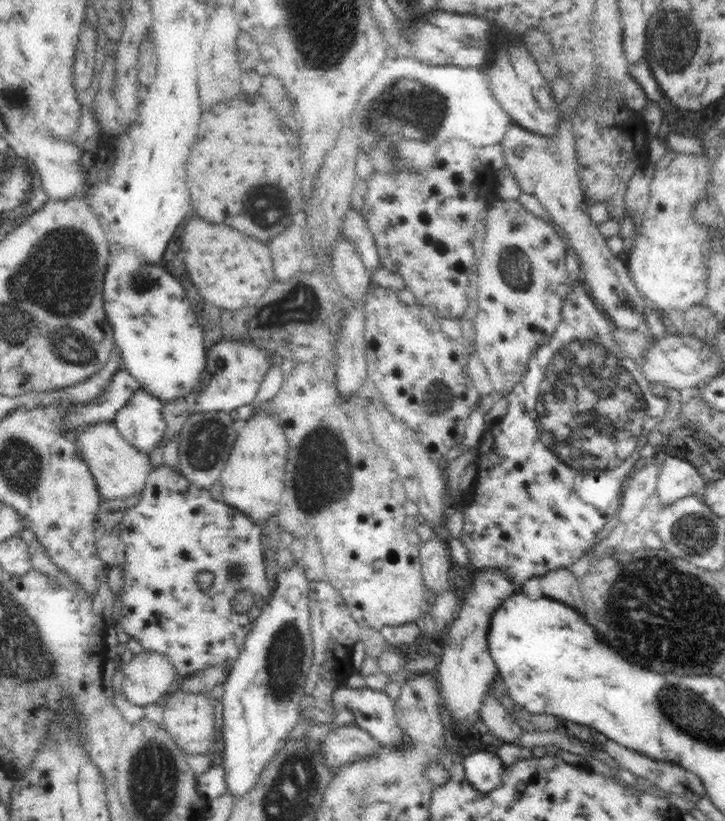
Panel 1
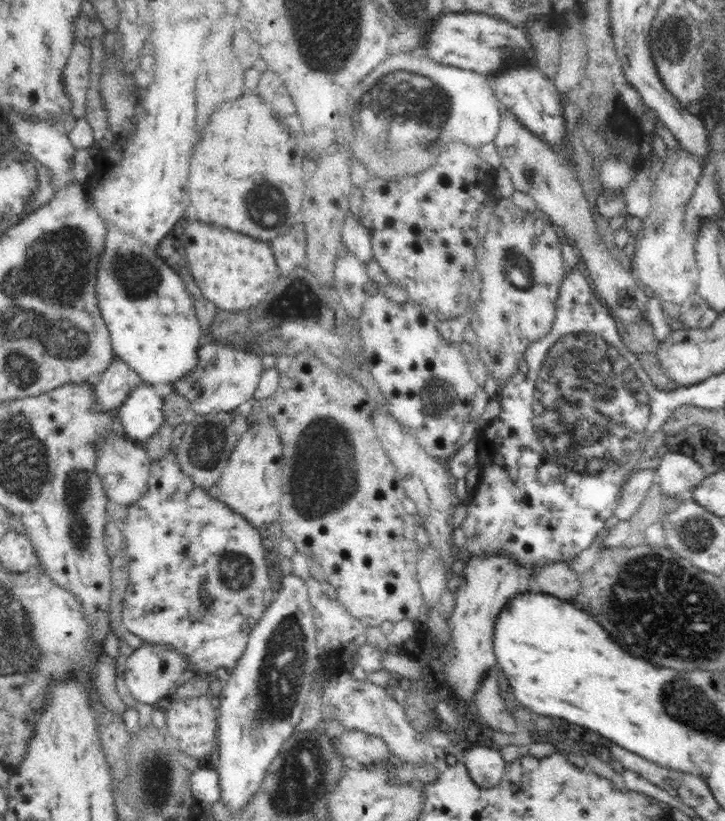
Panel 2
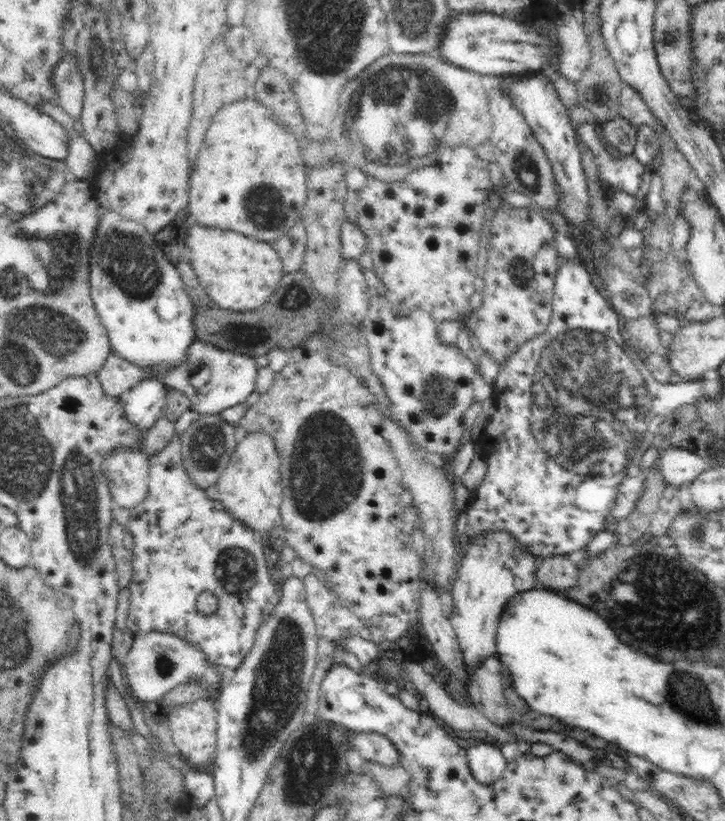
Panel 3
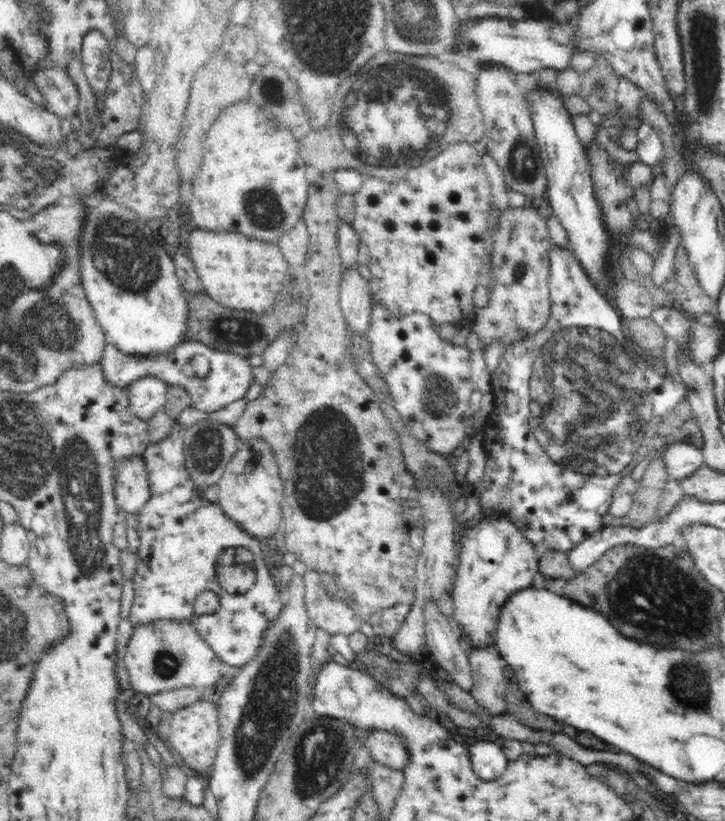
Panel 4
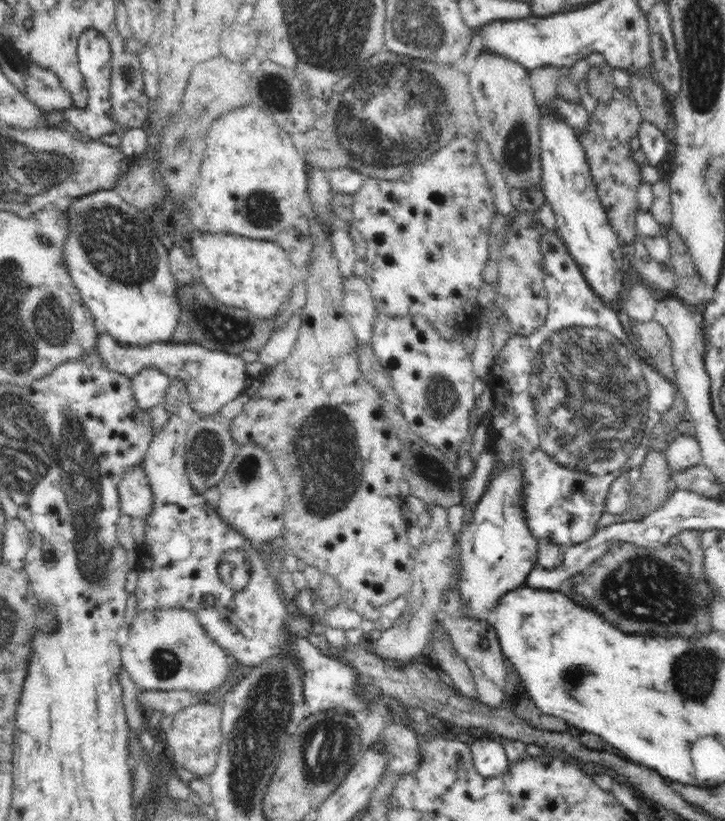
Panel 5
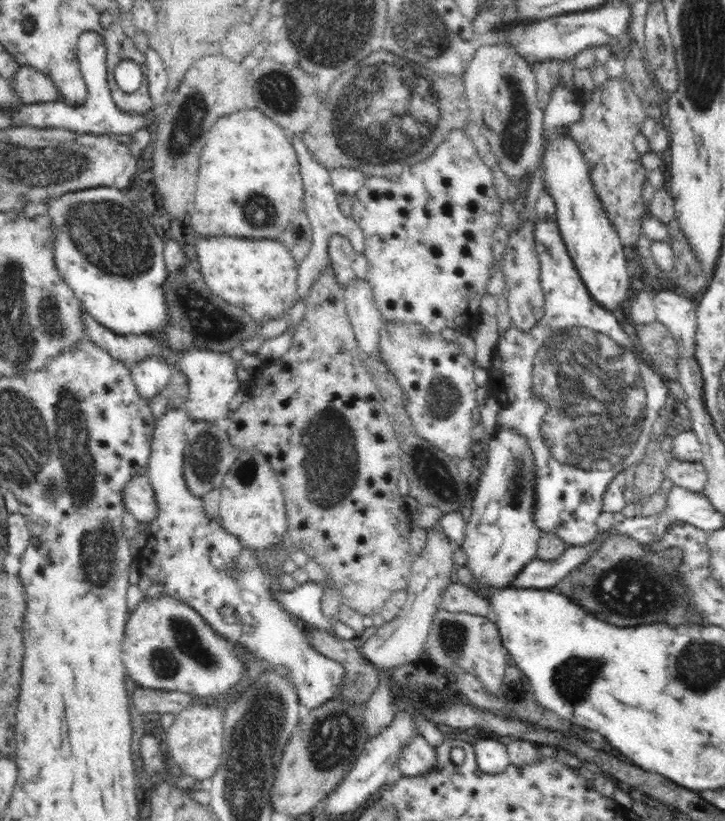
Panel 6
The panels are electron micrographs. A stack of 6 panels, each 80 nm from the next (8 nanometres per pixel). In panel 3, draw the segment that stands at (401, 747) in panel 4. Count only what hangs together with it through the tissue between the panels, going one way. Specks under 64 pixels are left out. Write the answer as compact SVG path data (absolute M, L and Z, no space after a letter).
M351 732L350 745L356 747L363 760L381 765L394 765L400 762L397 748L383 734Z

